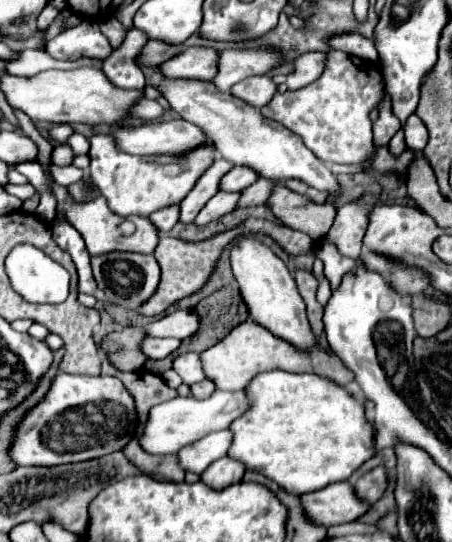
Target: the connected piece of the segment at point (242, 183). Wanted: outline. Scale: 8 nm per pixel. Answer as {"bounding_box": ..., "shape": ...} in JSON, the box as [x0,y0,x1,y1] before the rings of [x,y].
{"bounding_box":[220,166,258,192],"shape":[[[234,166],[220,182],[220,190],[226,192],[240,192],[242,188],[248,188],[250,184],[254,184],[254,180],[258,180],[258,174],[252,168],[246,166]]]}

